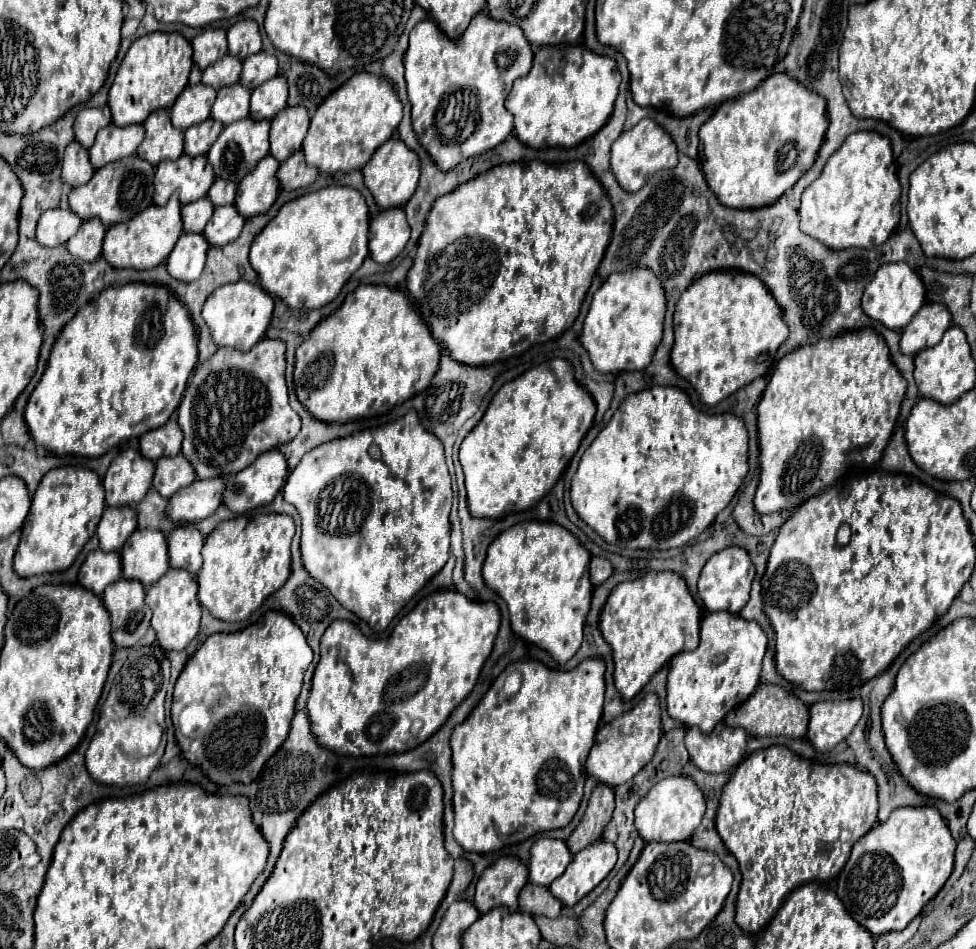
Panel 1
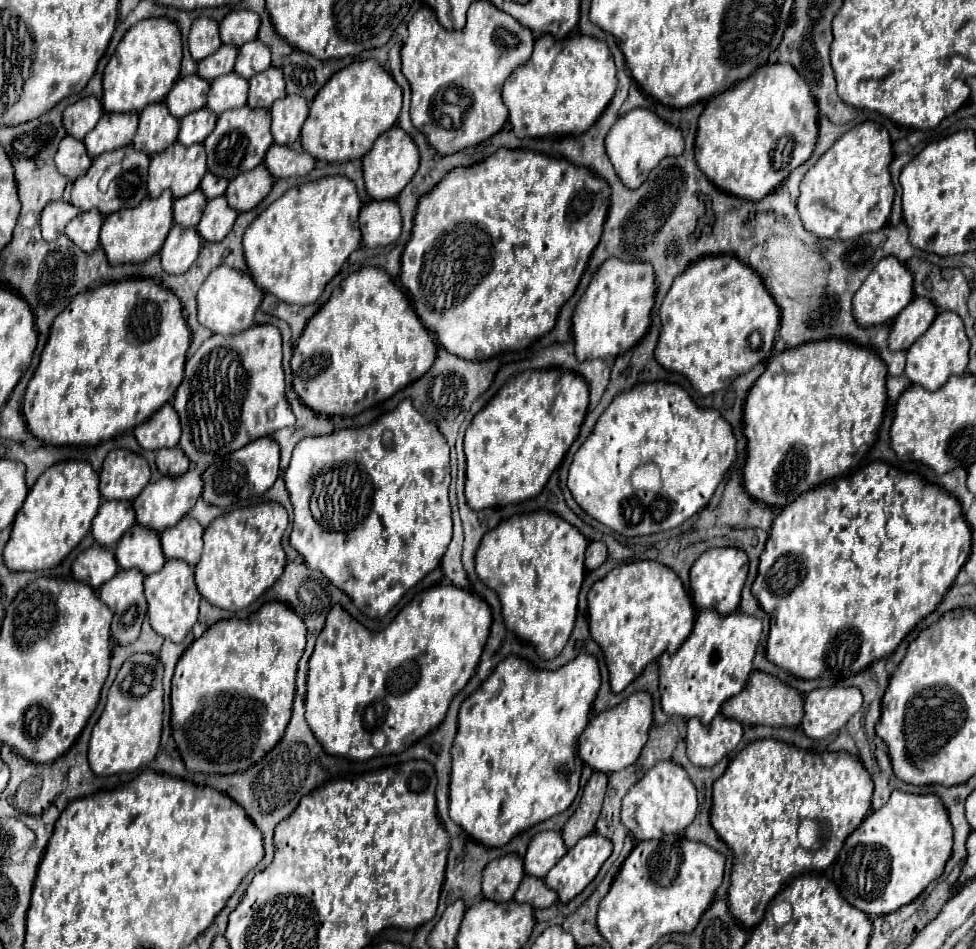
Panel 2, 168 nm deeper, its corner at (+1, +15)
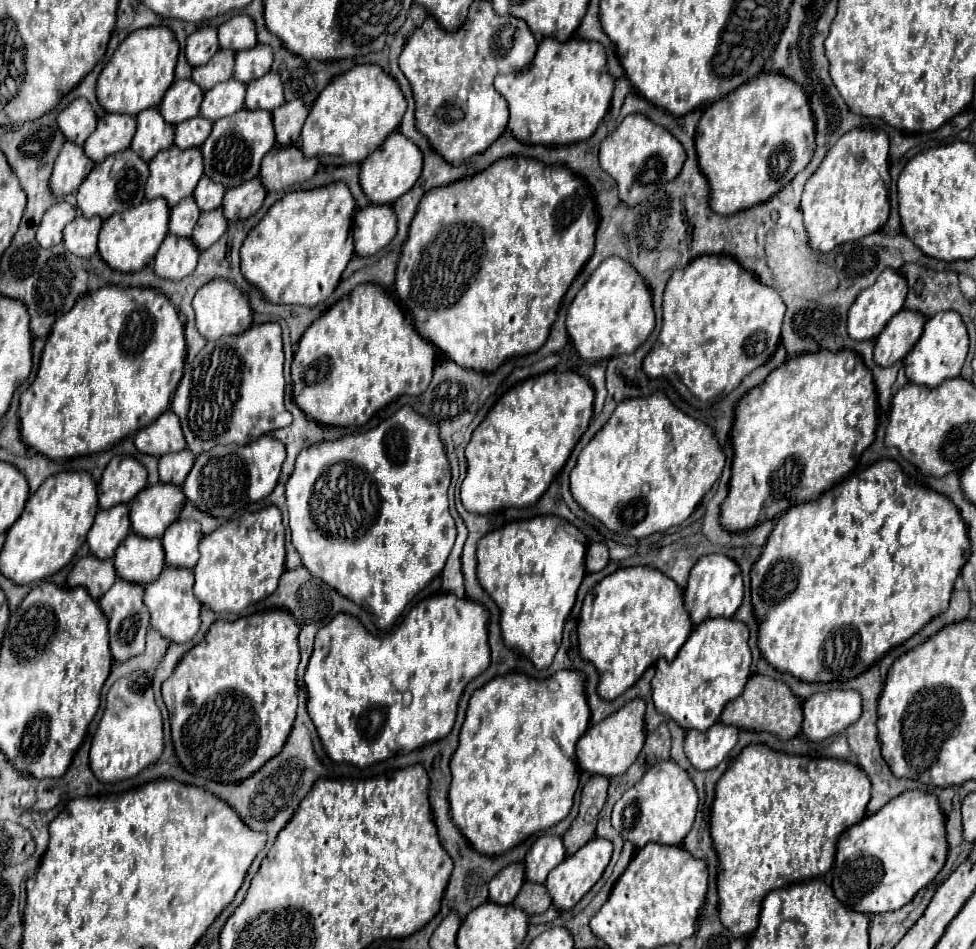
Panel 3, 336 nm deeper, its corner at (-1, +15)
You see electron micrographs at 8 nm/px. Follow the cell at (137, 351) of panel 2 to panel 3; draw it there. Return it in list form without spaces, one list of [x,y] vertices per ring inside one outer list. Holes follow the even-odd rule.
[[[105,286],[81,296],[71,312],[55,320],[43,348],[39,372],[33,384],[21,394],[19,420],[25,444],[57,460],[95,454],[135,434],[169,408],[171,396],[183,378],[185,350],[183,322],[163,292],[155,288]]]

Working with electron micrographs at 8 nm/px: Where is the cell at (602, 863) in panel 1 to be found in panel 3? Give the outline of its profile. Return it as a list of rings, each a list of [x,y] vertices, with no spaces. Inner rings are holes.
[[[593,838],[583,848],[579,848],[575,854],[567,856],[557,868],[553,868],[547,876],[547,882],[545,882],[547,892],[553,898],[553,906],[557,906],[559,910],[571,910],[593,888],[593,884],[601,878],[605,866],[611,860],[611,852],[613,852],[613,844],[609,840]]]

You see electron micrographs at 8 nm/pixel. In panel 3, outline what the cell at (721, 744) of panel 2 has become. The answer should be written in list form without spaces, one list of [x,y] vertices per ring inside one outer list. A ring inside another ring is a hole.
[[[715,722],[707,732],[689,730],[685,738],[685,756],[697,770],[717,768],[733,750],[739,738],[739,728]]]

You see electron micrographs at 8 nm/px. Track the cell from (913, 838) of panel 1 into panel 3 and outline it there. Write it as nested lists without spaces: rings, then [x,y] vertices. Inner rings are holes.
[[[907,790],[841,834],[833,868],[833,892],[855,912],[899,910],[941,872],[945,858],[947,828],[939,800],[921,790]]]

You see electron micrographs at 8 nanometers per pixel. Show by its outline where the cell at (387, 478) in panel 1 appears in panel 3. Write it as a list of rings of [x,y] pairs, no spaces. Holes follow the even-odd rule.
[[[411,406],[399,408],[395,414],[391,414],[387,420],[383,420],[377,428],[363,432],[363,434],[353,434],[345,436],[339,440],[329,440],[323,444],[313,444],[311,448],[305,448],[299,454],[299,460],[295,462],[295,470],[287,480],[287,508],[289,508],[289,528],[291,528],[291,542],[295,550],[299,552],[303,566],[313,574],[319,576],[323,582],[331,584],[339,594],[347,596],[351,602],[355,602],[361,608],[367,608],[367,612],[375,618],[377,628],[385,630],[393,626],[393,622],[401,616],[409,600],[425,588],[445,566],[445,560],[453,548],[455,542],[455,520],[449,514],[447,506],[447,488],[451,482],[451,464],[447,460],[445,446],[439,438],[439,428],[431,424],[425,416],[417,414]]]

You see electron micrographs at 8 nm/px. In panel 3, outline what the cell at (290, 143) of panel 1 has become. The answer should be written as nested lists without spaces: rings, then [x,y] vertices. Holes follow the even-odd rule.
[[[291,100],[273,110],[273,126],[277,142],[281,146],[291,146],[299,142],[301,128],[307,118],[307,108],[301,100]]]

